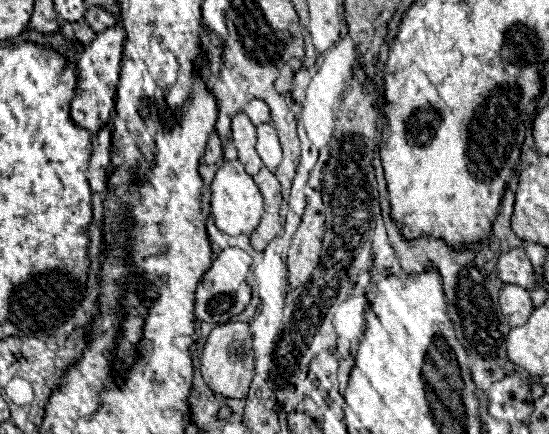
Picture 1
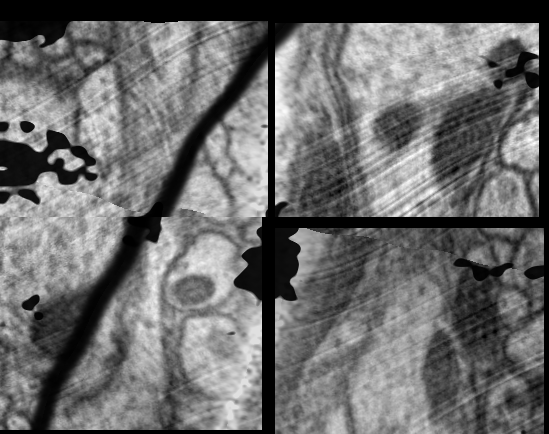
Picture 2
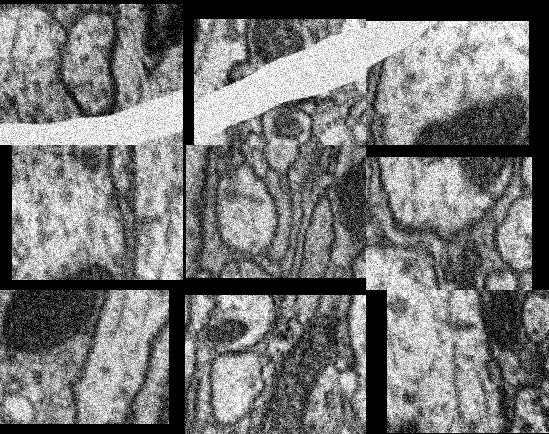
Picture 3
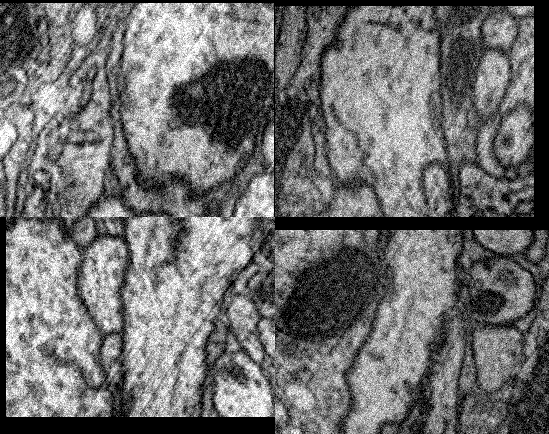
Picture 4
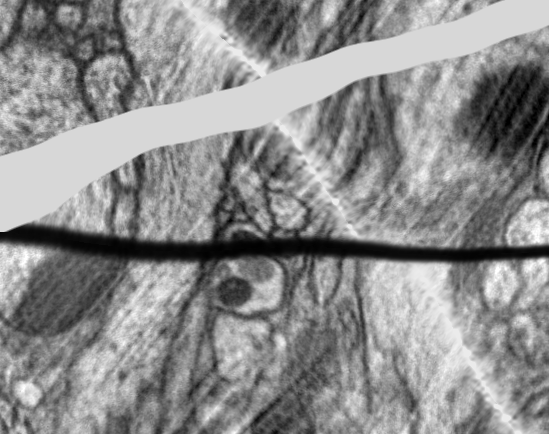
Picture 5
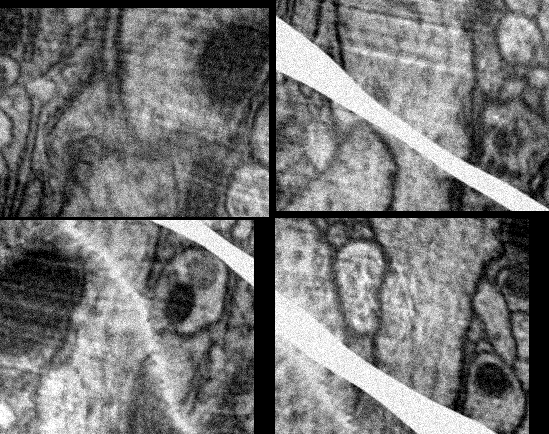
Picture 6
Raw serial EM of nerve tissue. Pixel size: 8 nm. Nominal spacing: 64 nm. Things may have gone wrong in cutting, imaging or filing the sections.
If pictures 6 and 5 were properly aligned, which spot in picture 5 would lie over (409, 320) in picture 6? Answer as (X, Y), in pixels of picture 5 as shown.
(168, 182)

